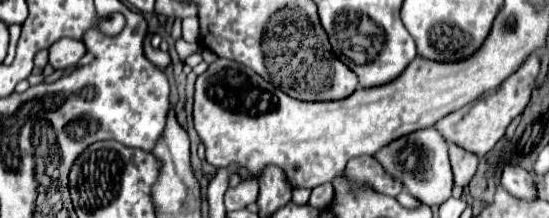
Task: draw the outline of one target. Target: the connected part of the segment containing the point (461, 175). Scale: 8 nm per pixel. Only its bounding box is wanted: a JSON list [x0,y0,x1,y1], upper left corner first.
[450,143,478,187]

